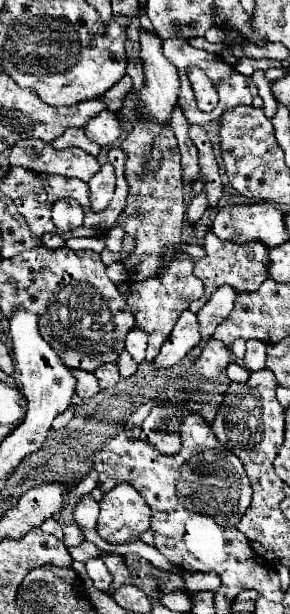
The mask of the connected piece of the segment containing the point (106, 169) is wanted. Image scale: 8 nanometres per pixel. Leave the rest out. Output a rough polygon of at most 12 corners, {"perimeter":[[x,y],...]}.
{"perimeter":[[100,167],[90,181],[90,209],[102,211],[114,195],[114,167]]}

